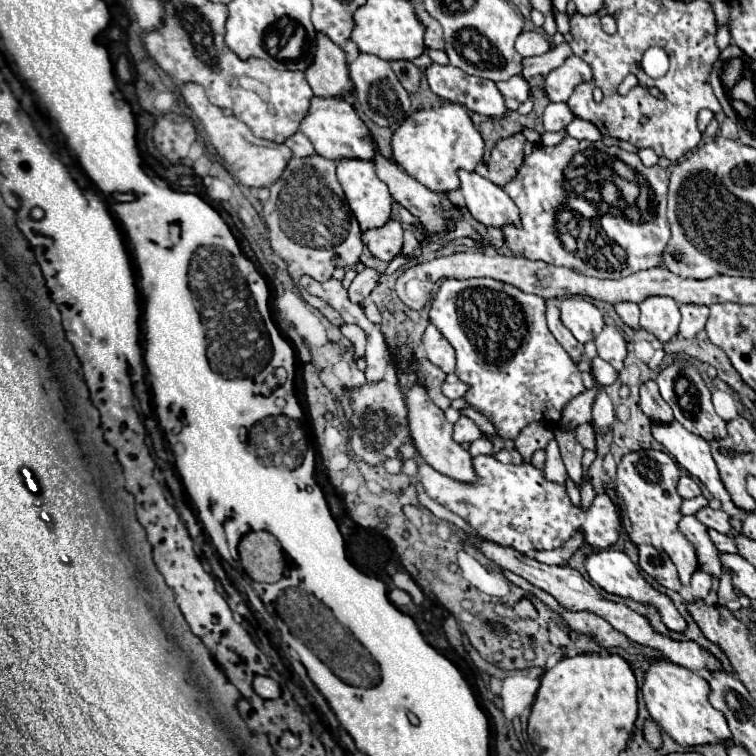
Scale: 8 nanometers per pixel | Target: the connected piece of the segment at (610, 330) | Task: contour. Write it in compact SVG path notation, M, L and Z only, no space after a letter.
M613 325L603 327L601 335L595 339L595 345L597 345L601 359L611 363L617 371L623 369L623 361L627 357L627 347L625 347L623 335Z

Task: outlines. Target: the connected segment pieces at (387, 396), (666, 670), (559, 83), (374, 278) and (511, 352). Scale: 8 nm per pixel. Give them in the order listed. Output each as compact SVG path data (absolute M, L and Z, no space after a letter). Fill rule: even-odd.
M381 379L377 383L367 381L361 387L343 389L343 395L349 399L351 409L353 409L353 413L351 413L353 433L349 439L351 451L359 459L363 459L367 465L383 465L385 459L397 457L399 449L403 445L411 443L405 395L397 383L389 383L385 379Z
M665 657L645 659L645 663L647 671L641 687L645 707L667 735L671 735L683 747L731 741L727 719L709 703L709 683L705 683L703 677L687 667L671 663Z
M571 55L563 61L563 65L559 65L557 69L553 69L547 77L545 77L545 89L549 91L551 101L567 101L569 95L573 93L573 87L577 87L577 83L589 81L589 65ZM547 79L549 79L549 87L547 87Z
M363 269L361 273L357 273L351 287L347 289L349 299L353 303L363 303L369 297L369 293L373 291L373 287L377 285L377 281L379 281L379 273L375 269Z
M445 279L431 301L429 317L457 351L455 375L469 385L463 399L469 407L485 415L503 439L517 439L523 427L533 421L557 425L565 405L585 391L581 371L547 327L545 299L539 295L525 293L515 285L495 279Z

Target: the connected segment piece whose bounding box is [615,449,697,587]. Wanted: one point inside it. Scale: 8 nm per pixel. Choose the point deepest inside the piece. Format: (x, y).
(646, 482)

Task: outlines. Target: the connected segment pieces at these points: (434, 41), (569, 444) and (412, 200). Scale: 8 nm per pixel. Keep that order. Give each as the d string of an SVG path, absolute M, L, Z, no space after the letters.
M415 7L415 15L425 25L425 45L431 49L443 49L441 47L441 25L437 23L437 19L433 19L425 9L419 9L419 7Z
M555 429L555 439L559 443L559 449L561 449L561 457L563 457L563 463L569 471L569 479L581 487L583 485L583 477L585 477L585 469L581 467L581 457L583 457L583 447L577 443L573 431L569 429Z
M379 151L375 153L371 163L373 163L379 179L387 183L393 199L399 201L413 215L417 215L419 221L433 235L437 235L445 227L445 221L441 221L441 217L437 215L437 199L441 199L441 195L437 195L437 193L429 191L427 187L423 187L421 183L417 183L395 161L383 157Z

